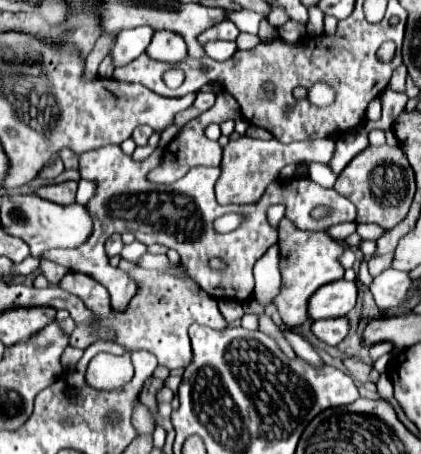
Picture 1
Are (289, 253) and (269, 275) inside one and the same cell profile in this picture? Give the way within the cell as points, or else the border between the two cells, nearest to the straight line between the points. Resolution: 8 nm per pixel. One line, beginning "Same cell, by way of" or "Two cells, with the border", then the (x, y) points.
Two cells, with the border (272, 304), (274, 297), (278, 296), (279, 290), (281, 289), (281, 273), (279, 270), (280, 250), (277, 244)

